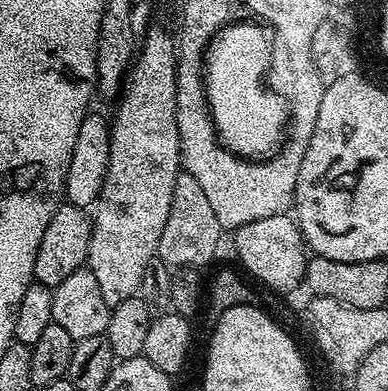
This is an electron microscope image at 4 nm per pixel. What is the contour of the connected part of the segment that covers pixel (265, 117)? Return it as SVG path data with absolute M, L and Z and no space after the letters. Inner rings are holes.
M232 22L217 31L206 51L205 94L217 138L223 148L244 158L271 153L281 143L286 128L287 107L267 83L272 47L269 35L260 27Z

